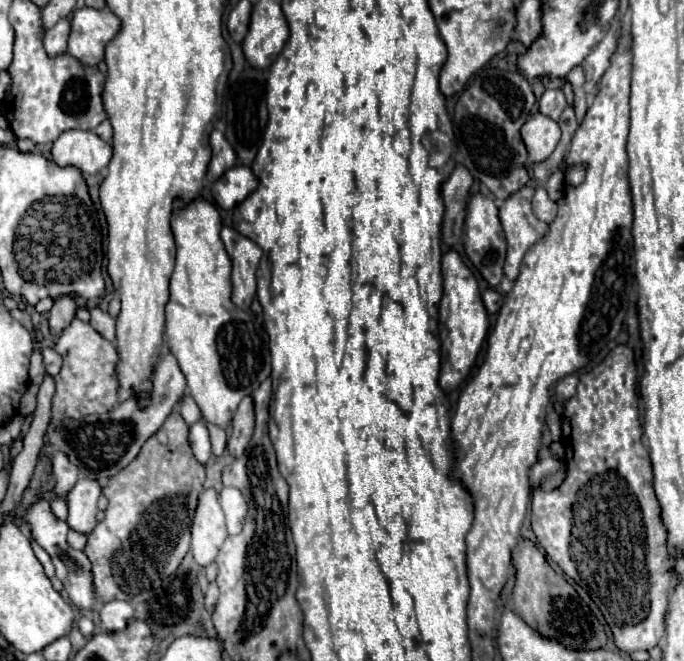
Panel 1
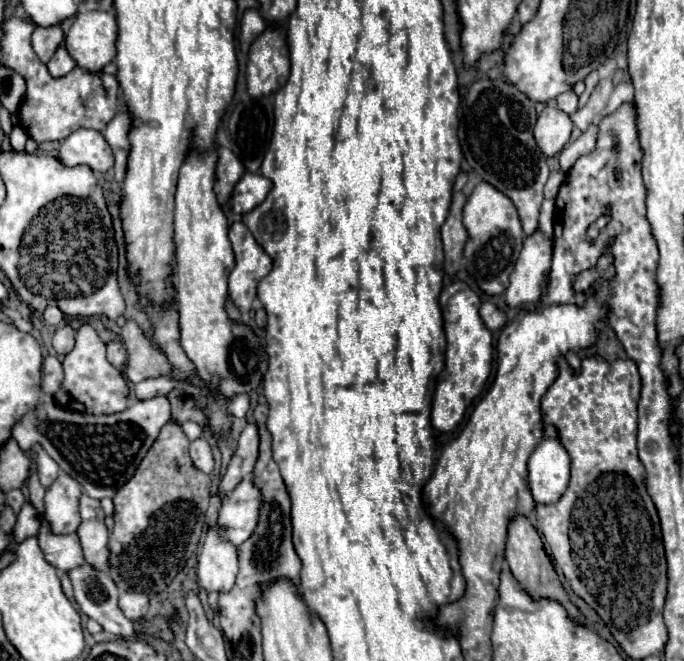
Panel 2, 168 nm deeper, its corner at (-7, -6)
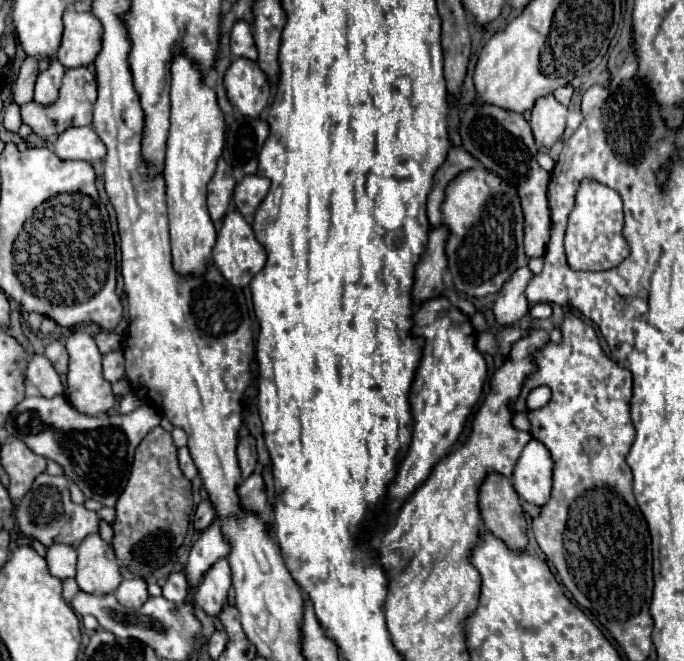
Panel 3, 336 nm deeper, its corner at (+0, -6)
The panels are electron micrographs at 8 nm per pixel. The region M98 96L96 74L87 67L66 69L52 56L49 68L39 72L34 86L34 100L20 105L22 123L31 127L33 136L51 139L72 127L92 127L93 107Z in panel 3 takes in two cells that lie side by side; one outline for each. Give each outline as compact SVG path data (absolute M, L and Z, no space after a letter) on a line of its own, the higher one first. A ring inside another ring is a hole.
M52 56L49 62L49 68L39 72L34 86L34 100L43 105L49 105L55 102L58 92L62 86L63 76L65 74L63 64Z
M87 67L65 69L62 86L58 92L55 102L43 105L31 100L26 104L20 105L22 123L31 127L33 136L51 139L65 132L72 127L92 127L93 107L98 96L98 84L96 74L92 74Z

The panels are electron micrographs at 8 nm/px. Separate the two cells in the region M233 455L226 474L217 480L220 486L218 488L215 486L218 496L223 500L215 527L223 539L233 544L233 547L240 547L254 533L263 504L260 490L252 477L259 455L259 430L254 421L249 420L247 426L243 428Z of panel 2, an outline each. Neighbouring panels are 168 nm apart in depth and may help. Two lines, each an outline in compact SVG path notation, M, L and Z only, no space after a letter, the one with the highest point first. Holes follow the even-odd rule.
M249 420L247 426L243 428L233 455L226 474L217 480L220 486L218 488L215 486L222 500L235 490L240 481L253 475L259 455L259 430L254 421Z
M246 477L221 502L215 527L223 539L240 547L254 533L263 498L253 477Z

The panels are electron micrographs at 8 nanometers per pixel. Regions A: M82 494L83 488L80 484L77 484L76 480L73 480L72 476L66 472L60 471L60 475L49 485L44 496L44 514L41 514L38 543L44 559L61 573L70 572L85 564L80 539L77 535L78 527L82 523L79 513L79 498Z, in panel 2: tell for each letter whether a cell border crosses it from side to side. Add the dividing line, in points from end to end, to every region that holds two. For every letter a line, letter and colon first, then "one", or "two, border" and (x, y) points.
A: two, border (42, 520), (48, 524), (49, 529), (53, 533), (76, 533)

